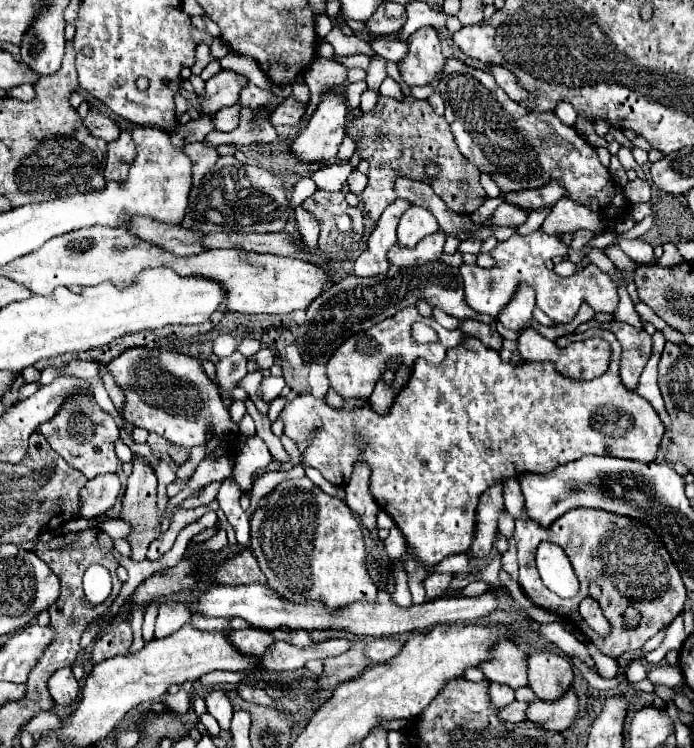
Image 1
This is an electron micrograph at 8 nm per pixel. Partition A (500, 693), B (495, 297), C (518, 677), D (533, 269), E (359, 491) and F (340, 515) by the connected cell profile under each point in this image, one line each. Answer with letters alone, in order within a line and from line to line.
A
B D
C
E
F

